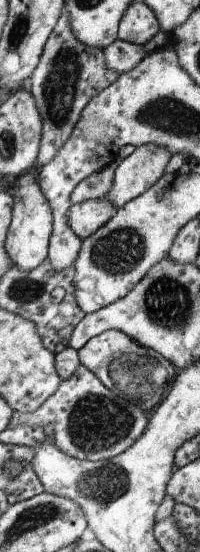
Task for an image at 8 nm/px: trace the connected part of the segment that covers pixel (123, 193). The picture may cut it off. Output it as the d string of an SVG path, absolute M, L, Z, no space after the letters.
M155 143L136 148L117 168L113 189L108 193L107 199L118 210L135 197L142 196L163 177L172 156L171 149Z

